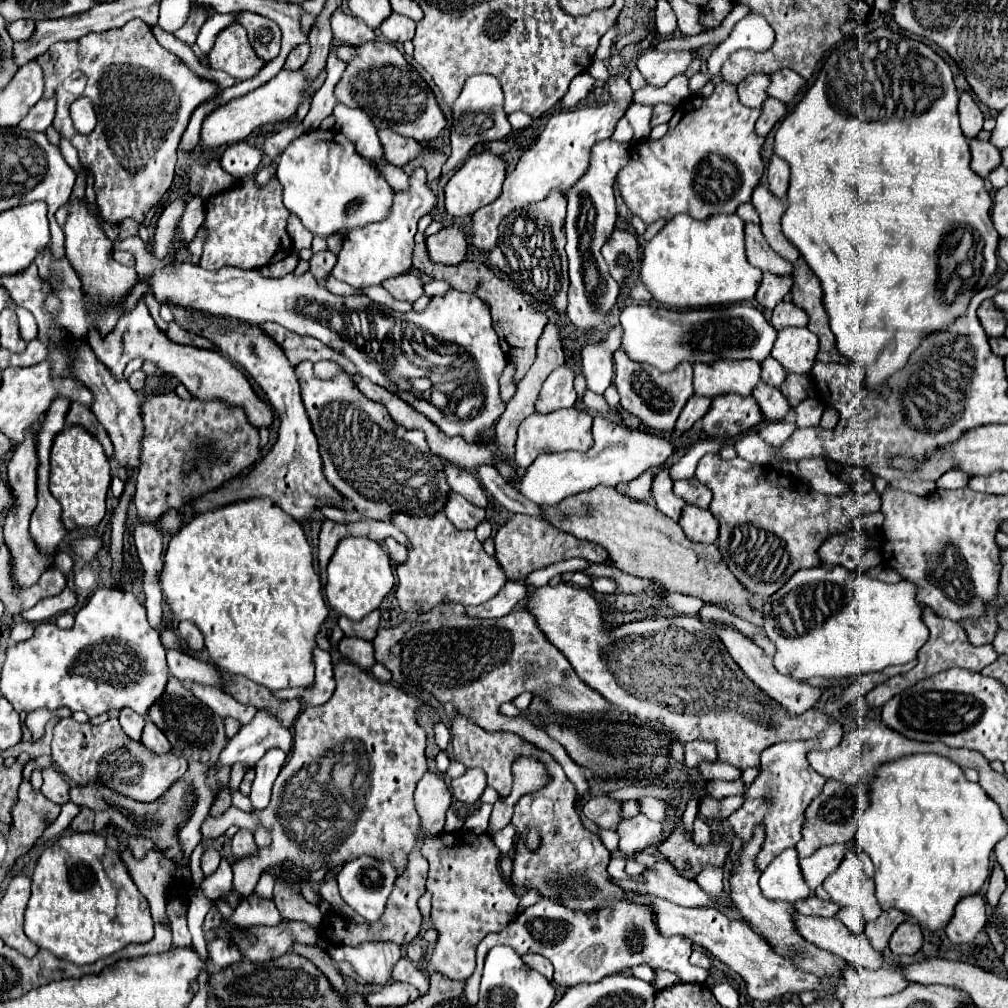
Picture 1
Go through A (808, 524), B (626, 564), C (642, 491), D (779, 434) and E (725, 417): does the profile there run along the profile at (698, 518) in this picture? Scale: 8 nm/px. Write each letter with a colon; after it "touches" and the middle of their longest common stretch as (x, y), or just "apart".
A: touches (718, 523)
B: touches (691, 539)
C: apart
D: apart
E: apart

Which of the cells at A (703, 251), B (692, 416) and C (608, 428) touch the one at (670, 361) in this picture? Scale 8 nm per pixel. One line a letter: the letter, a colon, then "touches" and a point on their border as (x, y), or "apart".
A: touches (682, 308)
B: apart
C: apart

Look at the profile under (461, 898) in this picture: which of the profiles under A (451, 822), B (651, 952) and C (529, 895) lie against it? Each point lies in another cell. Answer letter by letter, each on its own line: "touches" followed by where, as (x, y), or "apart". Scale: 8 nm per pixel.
A: touches (453, 832)
B: touches (480, 942)
C: touches (516, 906)

